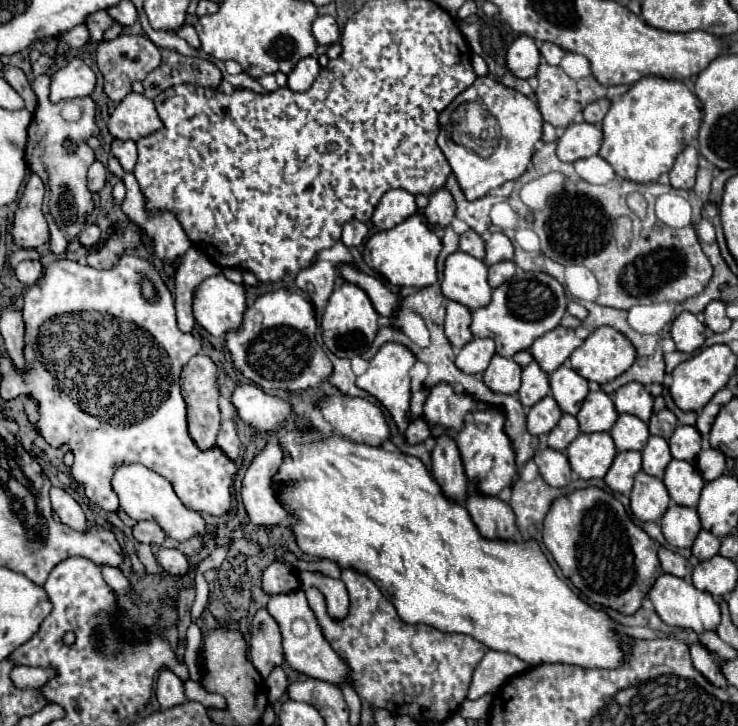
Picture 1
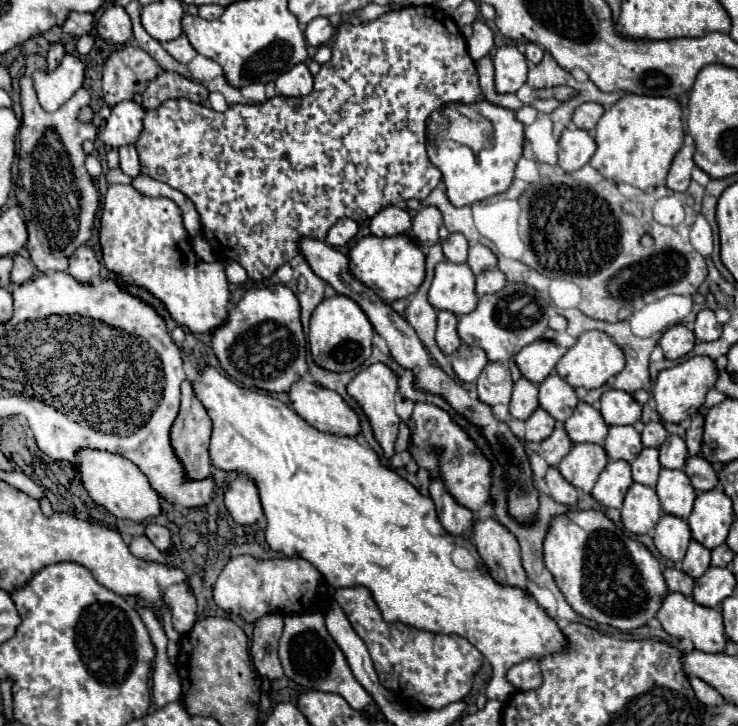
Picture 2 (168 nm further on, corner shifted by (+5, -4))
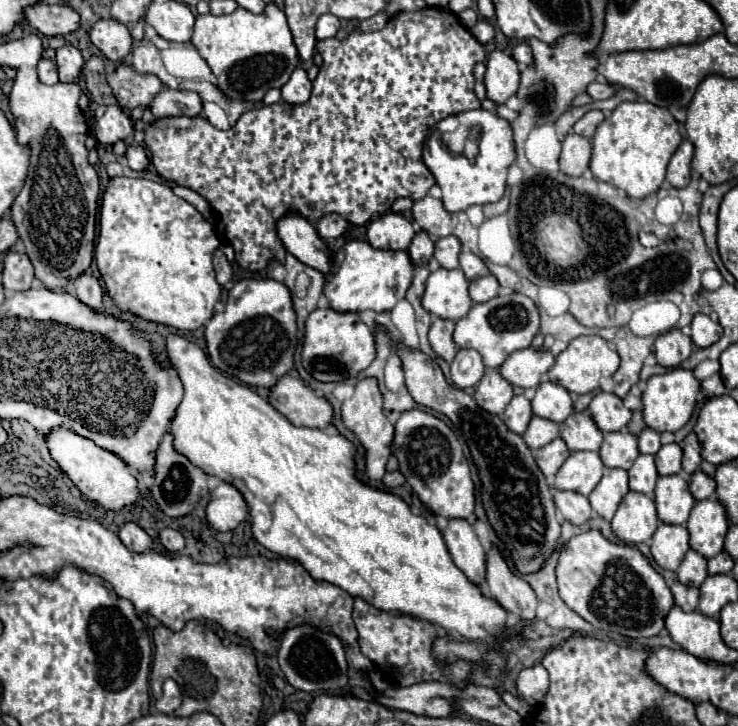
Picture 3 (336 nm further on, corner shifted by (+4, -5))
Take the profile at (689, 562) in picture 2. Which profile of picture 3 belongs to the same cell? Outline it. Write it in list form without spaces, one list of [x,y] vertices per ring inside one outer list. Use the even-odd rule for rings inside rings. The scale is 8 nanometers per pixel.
[[[688,551],[682,565],[678,567],[678,581],[684,583],[684,585],[694,585],[694,587],[700,587],[702,581],[708,577],[708,571],[706,571],[706,559],[696,553],[696,551]]]

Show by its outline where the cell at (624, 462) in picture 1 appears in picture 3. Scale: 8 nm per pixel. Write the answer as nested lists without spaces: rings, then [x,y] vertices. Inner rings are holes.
[[[608,469],[596,489],[588,495],[588,501],[592,509],[610,521],[622,501],[622,497],[628,493],[628,473],[624,469]]]

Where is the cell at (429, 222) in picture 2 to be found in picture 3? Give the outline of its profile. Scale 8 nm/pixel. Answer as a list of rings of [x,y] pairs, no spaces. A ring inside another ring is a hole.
[[[424,231],[418,233],[412,239],[412,245],[408,247],[408,255],[410,255],[414,265],[426,265],[428,259],[432,257],[432,253],[434,253],[434,243],[432,243],[432,239]]]

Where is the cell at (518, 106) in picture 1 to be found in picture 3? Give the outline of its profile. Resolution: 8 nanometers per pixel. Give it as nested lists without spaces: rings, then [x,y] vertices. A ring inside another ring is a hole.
[[[476,109],[476,111],[466,111],[452,115],[460,125],[466,127],[476,127],[476,143],[480,147],[480,153],[476,155],[476,161],[470,163],[464,155],[454,155],[446,151],[438,135],[432,135],[424,147],[424,163],[432,171],[438,187],[442,189],[442,203],[444,209],[454,213],[454,211],[464,211],[470,205],[486,205],[486,203],[496,203],[506,189],[506,173],[508,167],[514,163],[516,153],[514,153],[514,141],[512,141],[512,131],[510,123],[506,119],[500,119],[492,111]]]

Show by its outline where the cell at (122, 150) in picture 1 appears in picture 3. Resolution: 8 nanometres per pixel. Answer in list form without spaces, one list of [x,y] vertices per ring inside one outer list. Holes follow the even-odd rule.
[[[130,145],[126,151],[126,159],[128,159],[128,167],[134,171],[144,171],[150,165],[146,149],[142,145]]]

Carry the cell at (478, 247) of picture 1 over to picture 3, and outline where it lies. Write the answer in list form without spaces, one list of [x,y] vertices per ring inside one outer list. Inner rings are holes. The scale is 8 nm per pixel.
[[[454,235],[436,241],[434,259],[440,263],[440,267],[458,269],[458,255],[460,255],[460,241]]]

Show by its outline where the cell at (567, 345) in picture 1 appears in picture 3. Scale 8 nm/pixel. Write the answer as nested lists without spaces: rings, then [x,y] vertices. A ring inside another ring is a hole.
[[[520,349],[514,351],[502,365],[500,375],[510,383],[524,389],[536,389],[548,369],[554,363],[554,355],[546,349]]]

